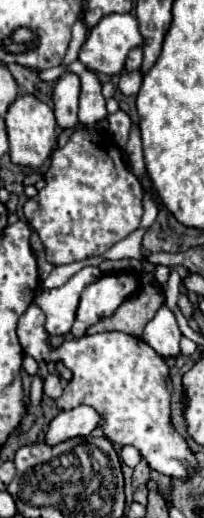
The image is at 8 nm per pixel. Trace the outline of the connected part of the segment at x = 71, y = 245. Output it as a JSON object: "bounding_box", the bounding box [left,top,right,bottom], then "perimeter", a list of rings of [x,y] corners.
{"bounding_box":[24,128,142,266],"perimeter":[[[84,128],[84,130],[76,130],[72,134],[72,138],[66,142],[64,148],[58,148],[54,154],[52,154],[52,162],[50,162],[50,168],[46,170],[44,174],[44,180],[46,180],[46,186],[30,200],[26,200],[24,204],[24,216],[28,220],[28,224],[38,232],[44,248],[46,248],[46,260],[56,264],[56,266],[62,266],[62,264],[72,264],[72,262],[80,262],[80,260],[86,260],[86,258],[92,258],[92,256],[100,256],[104,254],[106,250],[110,250],[114,244],[118,244],[120,240],[124,240],[126,236],[130,236],[138,226],[140,226],[140,220],[142,220],[142,186],[138,182],[138,178],[126,168],[124,160],[122,160],[122,154],[118,148],[108,148],[104,146],[98,138],[96,138],[96,132],[90,130],[90,128]]]}

